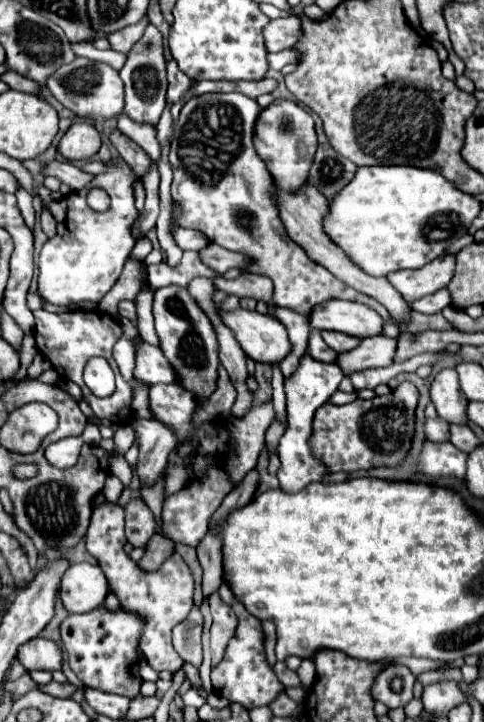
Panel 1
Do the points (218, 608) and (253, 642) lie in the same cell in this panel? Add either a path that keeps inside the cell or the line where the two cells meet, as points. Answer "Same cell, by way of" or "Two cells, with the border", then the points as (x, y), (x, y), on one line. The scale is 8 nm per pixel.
Two cells, with the border (212, 668), (215, 668), (223, 660), (227, 645), (233, 638), (233, 635), (235, 635), (238, 625), (235, 612), (222, 601), (217, 592)

